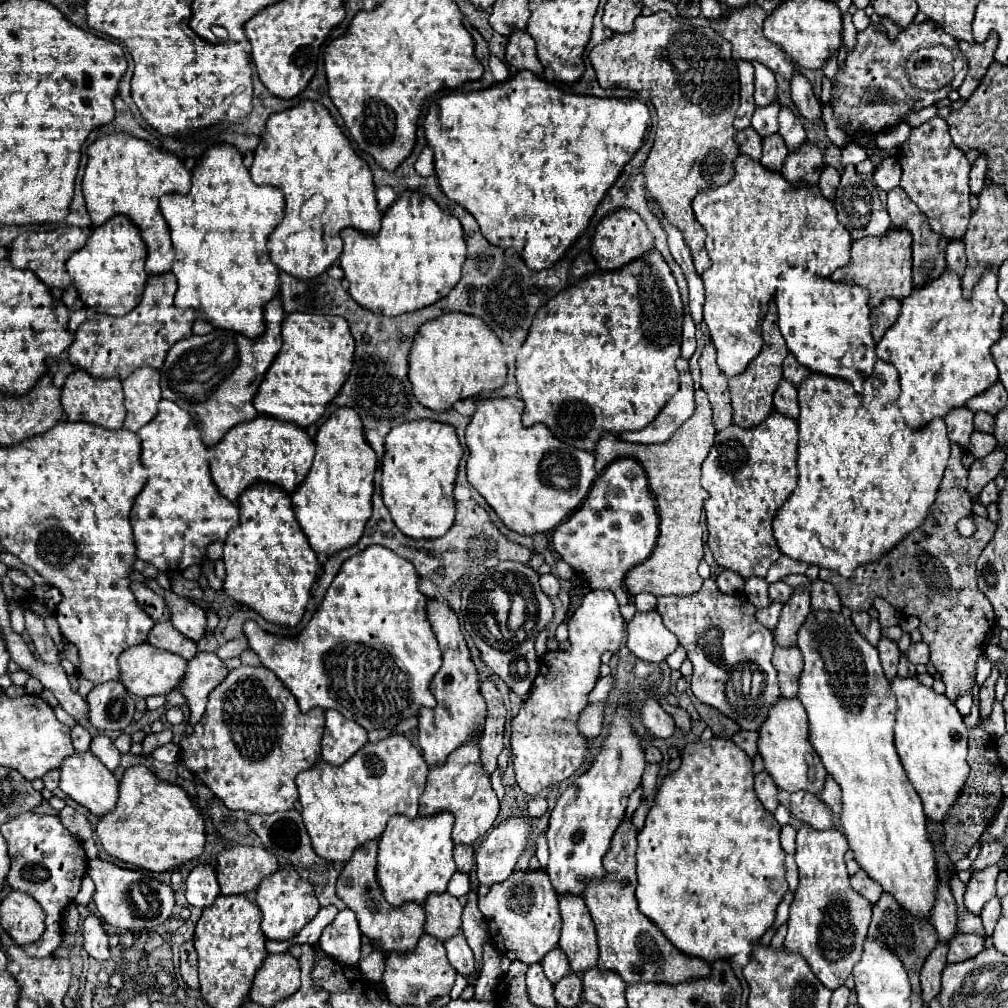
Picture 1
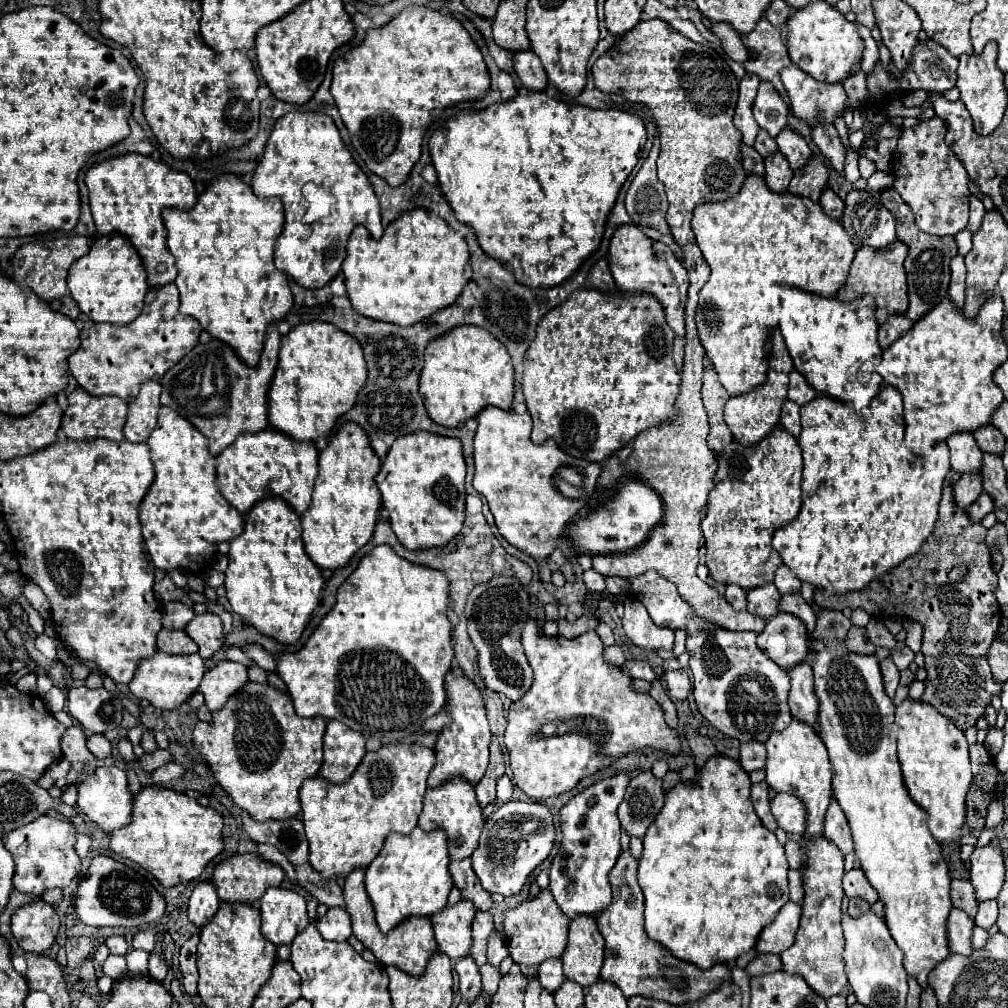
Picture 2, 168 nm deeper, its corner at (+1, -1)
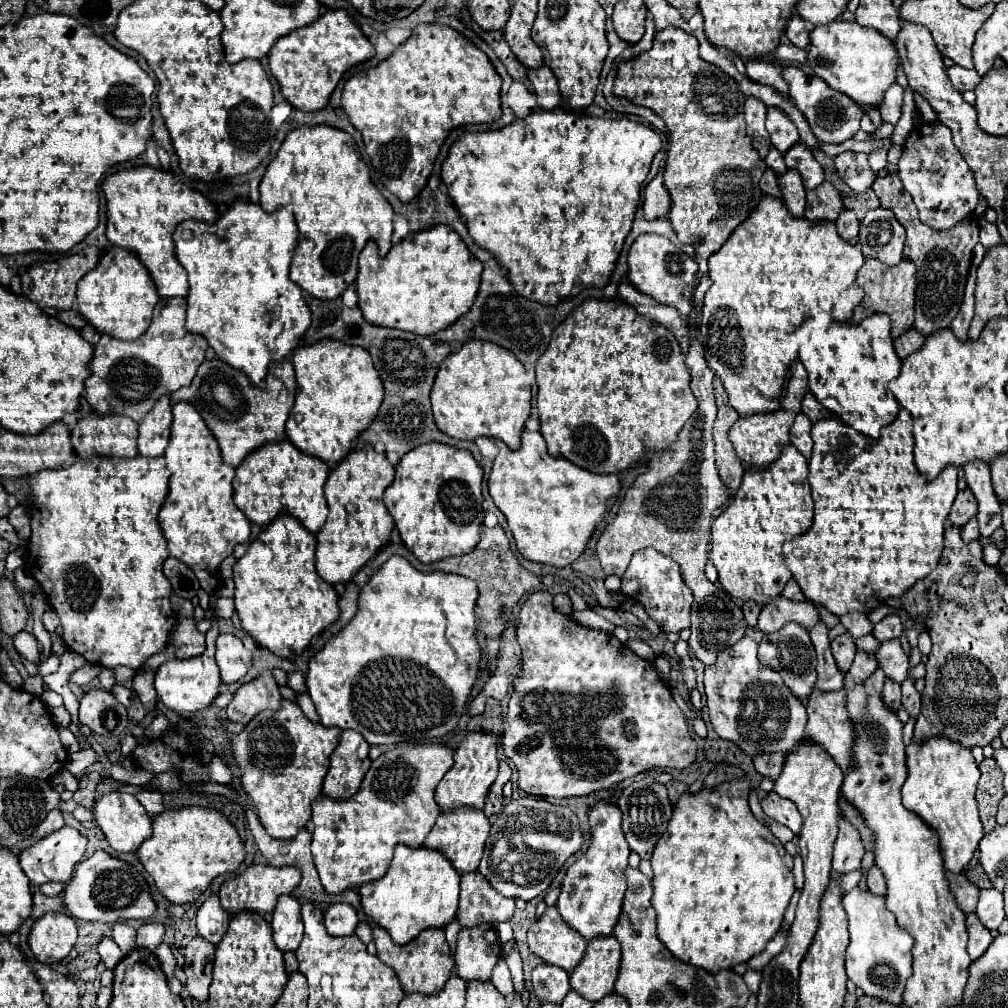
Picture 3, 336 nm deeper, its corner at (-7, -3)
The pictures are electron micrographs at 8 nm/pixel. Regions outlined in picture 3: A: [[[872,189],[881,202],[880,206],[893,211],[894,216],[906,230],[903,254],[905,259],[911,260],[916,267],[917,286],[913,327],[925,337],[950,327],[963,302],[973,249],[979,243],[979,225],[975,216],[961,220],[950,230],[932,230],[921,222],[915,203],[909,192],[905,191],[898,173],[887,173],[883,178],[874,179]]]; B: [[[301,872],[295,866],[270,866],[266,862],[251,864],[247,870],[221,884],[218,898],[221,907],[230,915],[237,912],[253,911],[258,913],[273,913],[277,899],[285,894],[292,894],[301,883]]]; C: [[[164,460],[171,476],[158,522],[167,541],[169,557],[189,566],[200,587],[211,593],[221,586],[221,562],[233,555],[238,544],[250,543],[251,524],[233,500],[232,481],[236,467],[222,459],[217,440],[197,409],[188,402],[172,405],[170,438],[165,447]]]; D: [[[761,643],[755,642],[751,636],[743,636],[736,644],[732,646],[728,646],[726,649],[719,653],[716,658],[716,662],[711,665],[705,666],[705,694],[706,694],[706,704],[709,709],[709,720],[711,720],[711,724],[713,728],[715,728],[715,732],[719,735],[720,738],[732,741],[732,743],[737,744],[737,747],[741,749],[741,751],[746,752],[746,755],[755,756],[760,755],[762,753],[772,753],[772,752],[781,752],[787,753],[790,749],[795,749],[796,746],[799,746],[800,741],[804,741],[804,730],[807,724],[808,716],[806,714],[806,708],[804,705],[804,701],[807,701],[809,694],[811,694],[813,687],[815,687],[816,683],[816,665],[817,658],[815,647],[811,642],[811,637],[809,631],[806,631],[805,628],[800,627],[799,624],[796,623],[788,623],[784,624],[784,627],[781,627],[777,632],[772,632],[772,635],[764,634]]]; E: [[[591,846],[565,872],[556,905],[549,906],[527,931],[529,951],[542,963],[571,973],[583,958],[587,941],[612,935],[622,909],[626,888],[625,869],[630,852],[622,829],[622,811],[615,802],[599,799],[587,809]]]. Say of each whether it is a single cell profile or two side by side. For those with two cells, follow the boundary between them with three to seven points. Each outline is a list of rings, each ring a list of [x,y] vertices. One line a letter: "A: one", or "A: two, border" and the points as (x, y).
A: one
B: one
C: one
D: two, border (759, 644), (758, 661), (769, 665), (781, 677), (785, 686), (803, 701)
E: two, border (556, 905), (555, 907), (561, 918), (588, 940)

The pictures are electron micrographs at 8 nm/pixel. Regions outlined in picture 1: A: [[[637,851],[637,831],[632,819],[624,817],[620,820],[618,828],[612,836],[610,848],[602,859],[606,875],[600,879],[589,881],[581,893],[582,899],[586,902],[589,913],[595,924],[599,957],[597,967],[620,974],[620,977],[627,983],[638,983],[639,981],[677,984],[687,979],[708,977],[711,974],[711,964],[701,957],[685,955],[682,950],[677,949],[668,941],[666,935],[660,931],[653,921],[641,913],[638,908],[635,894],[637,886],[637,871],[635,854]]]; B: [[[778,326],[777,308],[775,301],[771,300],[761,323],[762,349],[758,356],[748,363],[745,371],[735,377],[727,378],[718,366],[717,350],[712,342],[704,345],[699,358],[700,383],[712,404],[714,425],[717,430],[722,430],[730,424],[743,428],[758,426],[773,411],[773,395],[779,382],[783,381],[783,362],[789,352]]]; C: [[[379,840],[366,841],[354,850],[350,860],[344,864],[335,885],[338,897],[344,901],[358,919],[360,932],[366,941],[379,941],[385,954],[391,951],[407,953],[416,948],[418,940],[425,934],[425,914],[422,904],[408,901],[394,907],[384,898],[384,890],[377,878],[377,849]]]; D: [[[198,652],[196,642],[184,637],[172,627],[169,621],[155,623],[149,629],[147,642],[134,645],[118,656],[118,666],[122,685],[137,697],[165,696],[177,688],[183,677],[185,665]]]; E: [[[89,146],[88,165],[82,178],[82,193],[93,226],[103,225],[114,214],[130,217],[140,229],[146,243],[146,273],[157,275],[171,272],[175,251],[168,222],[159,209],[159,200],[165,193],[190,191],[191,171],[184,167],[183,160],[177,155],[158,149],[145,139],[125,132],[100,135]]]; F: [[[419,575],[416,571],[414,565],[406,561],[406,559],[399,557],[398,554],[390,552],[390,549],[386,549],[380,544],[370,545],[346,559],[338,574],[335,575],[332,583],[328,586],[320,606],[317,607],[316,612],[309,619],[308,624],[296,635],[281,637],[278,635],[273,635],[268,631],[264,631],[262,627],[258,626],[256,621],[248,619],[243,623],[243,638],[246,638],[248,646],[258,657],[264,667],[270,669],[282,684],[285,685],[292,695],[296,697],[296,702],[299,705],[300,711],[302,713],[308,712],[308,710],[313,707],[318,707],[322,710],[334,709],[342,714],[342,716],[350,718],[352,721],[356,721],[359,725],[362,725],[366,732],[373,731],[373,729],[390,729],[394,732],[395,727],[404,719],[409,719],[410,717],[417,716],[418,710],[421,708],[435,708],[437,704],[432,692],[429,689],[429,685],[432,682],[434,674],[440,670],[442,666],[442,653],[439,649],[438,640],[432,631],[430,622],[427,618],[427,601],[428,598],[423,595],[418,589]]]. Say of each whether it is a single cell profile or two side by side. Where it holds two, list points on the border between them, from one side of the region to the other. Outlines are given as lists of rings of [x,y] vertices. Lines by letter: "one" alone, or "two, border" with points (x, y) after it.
A: one
B: two, border (728, 378), (727, 386), (730, 395), (733, 423)
C: one
D: two, border (146, 642), (153, 644), (157, 648), (173, 652), (187, 661)
E: one
F: one

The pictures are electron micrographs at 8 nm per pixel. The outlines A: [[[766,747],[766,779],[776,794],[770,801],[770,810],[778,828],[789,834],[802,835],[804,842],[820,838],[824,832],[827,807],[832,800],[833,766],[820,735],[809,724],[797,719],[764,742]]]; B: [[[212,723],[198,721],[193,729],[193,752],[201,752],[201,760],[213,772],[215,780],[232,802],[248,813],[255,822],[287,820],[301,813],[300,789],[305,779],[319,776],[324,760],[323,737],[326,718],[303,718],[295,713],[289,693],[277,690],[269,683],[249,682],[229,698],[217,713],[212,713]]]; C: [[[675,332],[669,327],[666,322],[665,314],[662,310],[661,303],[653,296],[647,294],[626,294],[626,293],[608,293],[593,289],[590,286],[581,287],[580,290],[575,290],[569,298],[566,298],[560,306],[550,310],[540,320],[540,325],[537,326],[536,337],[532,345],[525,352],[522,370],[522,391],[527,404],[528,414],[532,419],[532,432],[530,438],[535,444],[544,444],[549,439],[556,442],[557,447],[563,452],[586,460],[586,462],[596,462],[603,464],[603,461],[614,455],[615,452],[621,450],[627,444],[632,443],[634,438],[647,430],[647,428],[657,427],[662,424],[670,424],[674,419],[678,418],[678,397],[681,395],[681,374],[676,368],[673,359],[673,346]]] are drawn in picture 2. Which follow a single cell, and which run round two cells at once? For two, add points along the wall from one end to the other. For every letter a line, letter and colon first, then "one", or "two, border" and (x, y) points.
A: two, border (778, 793), (790, 793), (803, 804), (805, 826), (802, 835)
B: one
C: one

